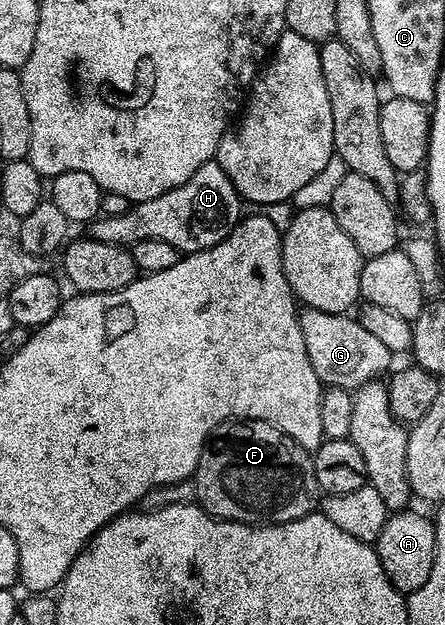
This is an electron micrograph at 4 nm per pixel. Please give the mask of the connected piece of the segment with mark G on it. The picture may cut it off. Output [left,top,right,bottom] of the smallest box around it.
[298,307,392,390]

